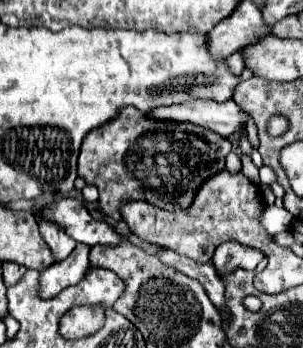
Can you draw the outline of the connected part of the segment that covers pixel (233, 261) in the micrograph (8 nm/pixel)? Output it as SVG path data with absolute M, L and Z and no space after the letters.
M224 242L212 258L212 264L218 274L230 274L236 268L254 270L256 264L262 260L264 254L258 254L256 250L242 250L242 246L234 246L232 242Z

